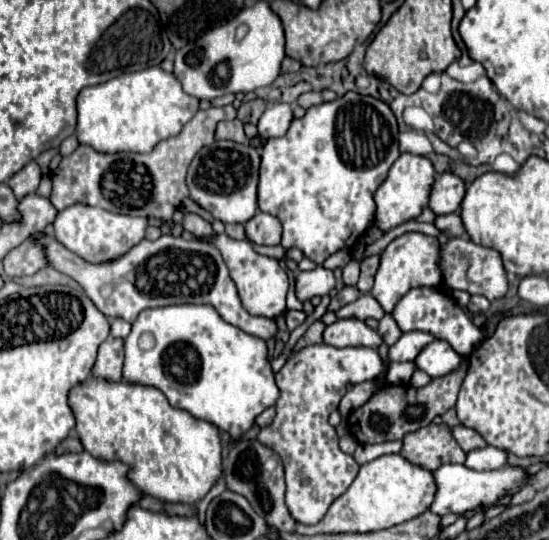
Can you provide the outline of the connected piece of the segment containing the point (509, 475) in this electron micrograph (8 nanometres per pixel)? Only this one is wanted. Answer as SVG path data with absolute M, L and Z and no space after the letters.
M442 464L442 468L438 468L434 472L434 478L438 484L438 492L436 492L436 498L430 506L430 510L434 514L440 514L440 516L450 514L450 512L464 514L468 510L494 506L500 498L516 494L530 480L530 476L526 474L526 468L510 466L510 464L504 468L498 468L498 470L486 470L486 472L470 470L464 464Z

